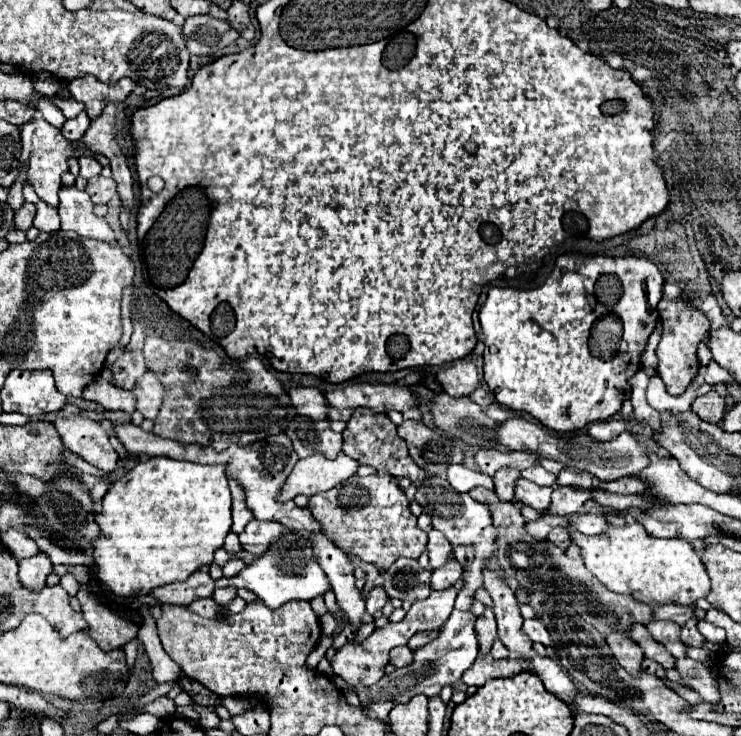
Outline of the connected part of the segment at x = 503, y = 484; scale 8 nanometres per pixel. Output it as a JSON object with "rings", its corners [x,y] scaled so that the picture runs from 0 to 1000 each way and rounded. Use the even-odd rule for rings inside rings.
{"rings":[[[676,636],[671,639],[671,644],[665,647],[665,658],[668,658],[668,671],[673,679],[692,679],[692,660],[695,660],[695,652],[700,649],[703,644],[698,639],[690,639],[690,636]]]}

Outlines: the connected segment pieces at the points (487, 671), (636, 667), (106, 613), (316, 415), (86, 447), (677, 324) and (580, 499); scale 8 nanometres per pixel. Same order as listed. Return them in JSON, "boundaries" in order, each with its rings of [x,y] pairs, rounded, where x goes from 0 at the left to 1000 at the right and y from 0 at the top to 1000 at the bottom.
{"boundaries":[[[[649,889],[644,891],[638,908],[628,913],[625,927],[630,932],[652,932],[660,921],[682,921],[706,910],[717,910],[714,899],[700,899],[700,897],[668,897],[663,889]]],[[[825,859],[819,867],[819,875],[833,894],[833,899],[852,916],[860,916],[865,910],[865,897],[868,897],[868,883],[849,867],[838,864],[838,859]]],[[[115,793],[107,796],[104,813],[109,818],[109,832],[115,845],[120,848],[120,864],[134,875],[139,883],[155,883],[171,875],[177,867],[185,864],[185,848],[177,842],[163,840],[147,823],[142,823],[131,807],[126,807]]],[[[404,524],[404,527],[393,527],[390,530],[390,541],[393,541],[393,549],[395,554],[401,557],[401,563],[409,563],[409,565],[417,565],[422,571],[436,571],[441,568],[441,543],[436,541],[433,530],[428,527],[412,527],[412,524]]],[[[77,568],[72,576],[88,609],[142,641],[155,636],[161,617],[147,603],[144,587],[136,576],[123,568]]],[[[889,410],[889,427],[895,438],[895,454],[889,462],[889,470],[884,476],[889,495],[887,495],[887,511],[897,519],[897,527],[906,538],[922,535],[927,522],[941,511],[943,489],[941,489],[941,467],[954,457],[957,435],[951,427],[946,427],[935,413],[930,410]]],[[[757,660],[760,668],[746,668],[746,679],[744,688],[738,690],[738,698],[776,698],[776,696],[787,696],[787,685],[798,677],[792,674],[787,666],[776,668],[768,660]]]]}

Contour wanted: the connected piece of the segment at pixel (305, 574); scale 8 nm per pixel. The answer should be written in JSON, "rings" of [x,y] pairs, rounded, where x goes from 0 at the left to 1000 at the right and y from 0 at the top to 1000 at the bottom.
{"rings":[[[371,734],[368,742],[363,742],[363,750],[355,750],[350,758],[341,758],[339,766],[333,766],[320,783],[298,783],[290,788],[290,799],[333,799],[347,807],[363,826],[377,826],[379,821],[390,815],[422,815],[425,810],[436,810],[444,799],[444,788],[433,769],[428,769],[428,761],[422,761],[422,745],[417,734]]]}

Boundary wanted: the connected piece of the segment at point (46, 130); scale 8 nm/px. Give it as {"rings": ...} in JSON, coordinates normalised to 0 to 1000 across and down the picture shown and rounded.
{"rings":[[[47,160],[42,166],[36,166],[31,174],[28,174],[28,215],[26,220],[28,223],[36,223],[36,245],[45,250],[50,266],[77,283],[80,277],[80,250],[82,250],[82,236],[93,234],[93,215],[107,215],[107,212],[128,212],[126,204],[120,204],[117,198],[107,198],[107,201],[99,201],[101,193],[90,190],[88,185],[82,185],[80,174],[69,171],[63,163],[58,160]]]}

